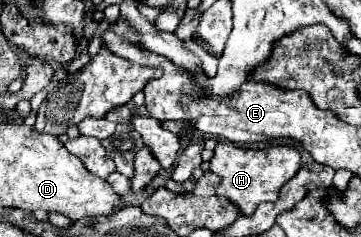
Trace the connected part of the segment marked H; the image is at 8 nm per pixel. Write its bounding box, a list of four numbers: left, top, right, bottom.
[211,141,301,215]

